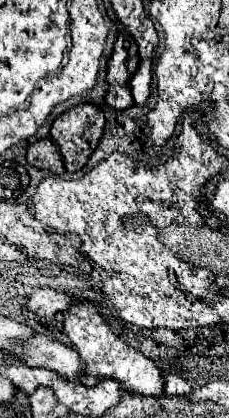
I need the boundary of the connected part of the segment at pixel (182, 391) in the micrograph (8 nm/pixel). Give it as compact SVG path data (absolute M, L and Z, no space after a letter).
M164 375L166 379L166 395L190 395L196 391L190 381L178 377L178 375Z

